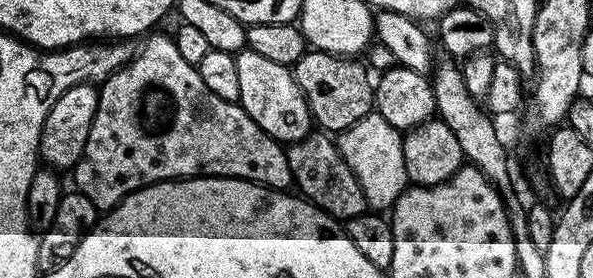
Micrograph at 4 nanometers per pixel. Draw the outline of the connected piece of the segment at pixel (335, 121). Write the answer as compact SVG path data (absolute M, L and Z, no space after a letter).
M308 51L292 66L296 83L310 108L313 124L319 130L330 135L343 133L374 109L374 85L366 78L367 70L358 63L333 53Z

